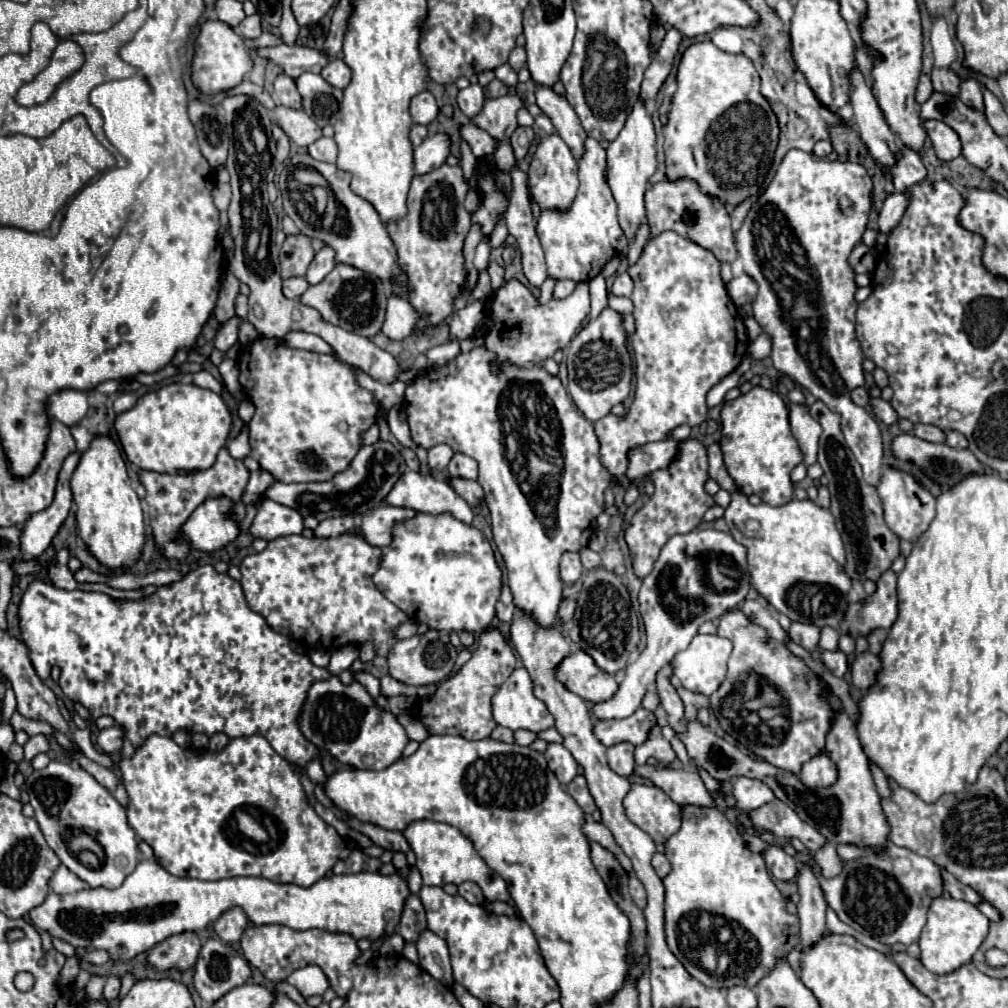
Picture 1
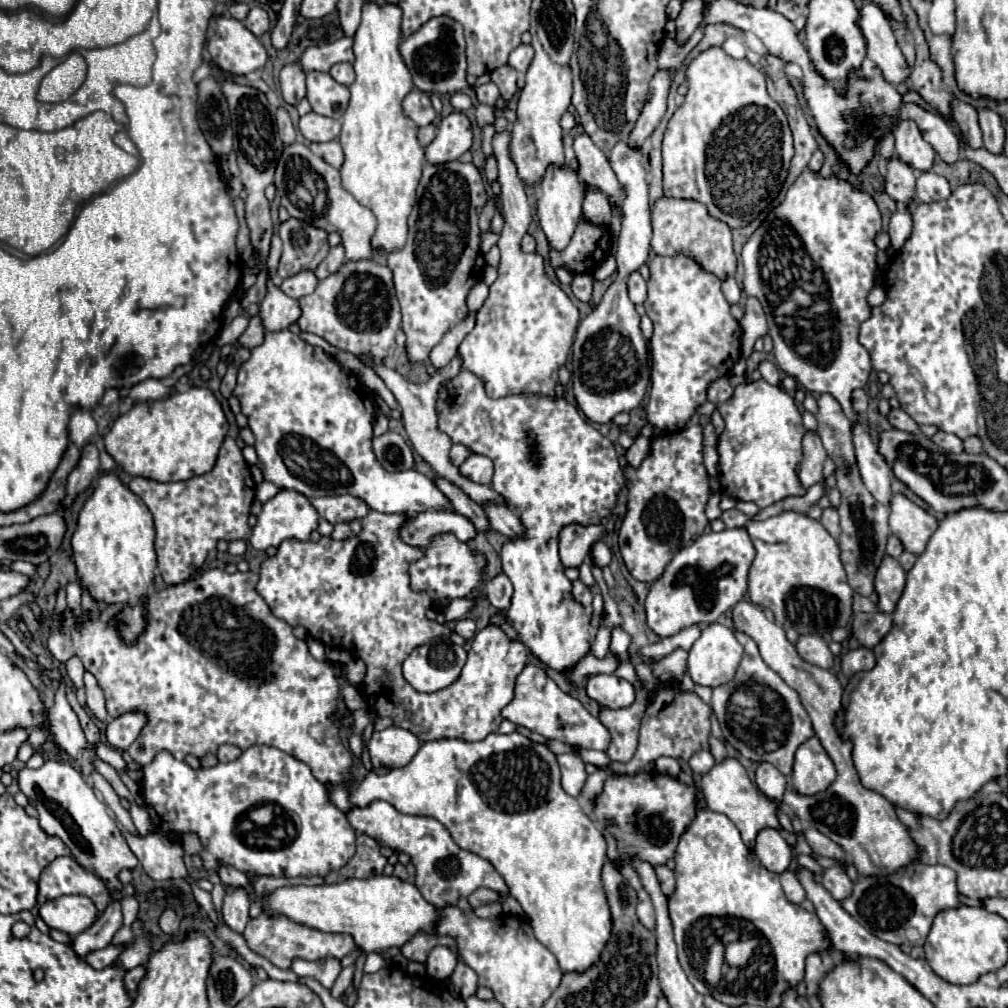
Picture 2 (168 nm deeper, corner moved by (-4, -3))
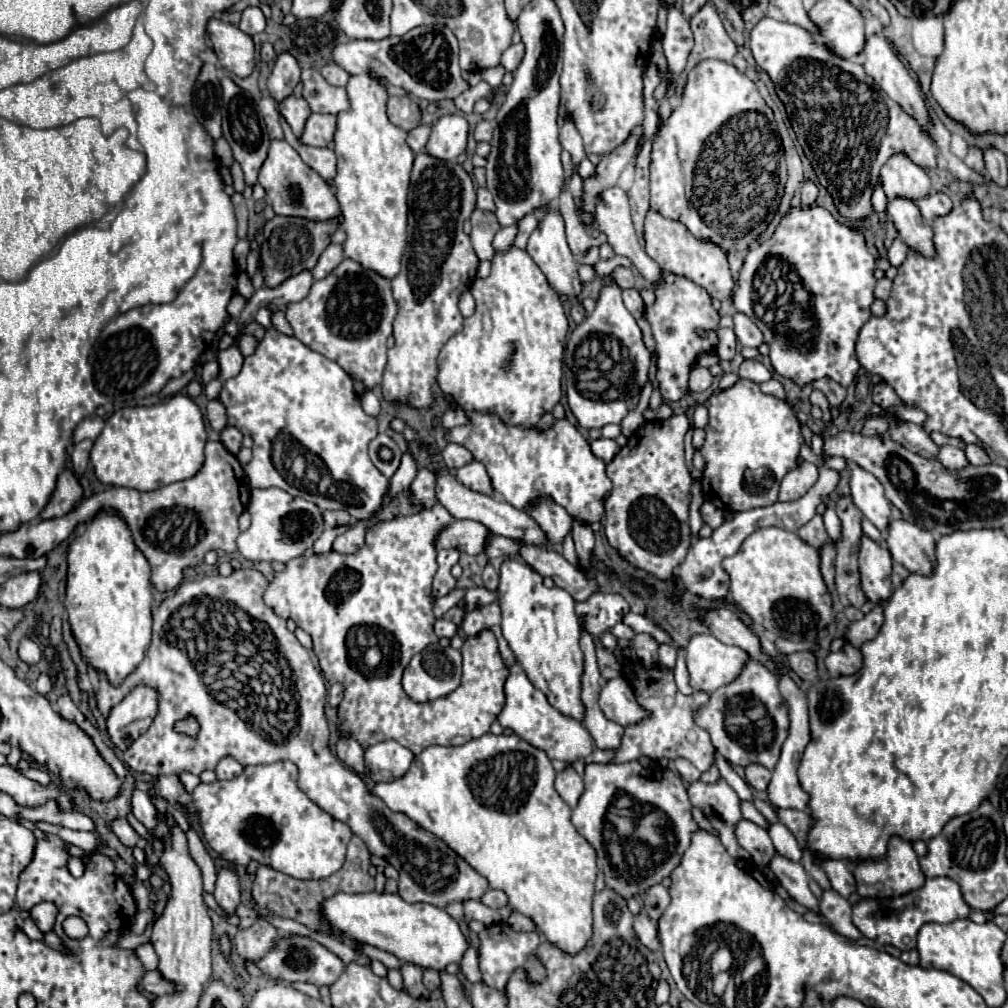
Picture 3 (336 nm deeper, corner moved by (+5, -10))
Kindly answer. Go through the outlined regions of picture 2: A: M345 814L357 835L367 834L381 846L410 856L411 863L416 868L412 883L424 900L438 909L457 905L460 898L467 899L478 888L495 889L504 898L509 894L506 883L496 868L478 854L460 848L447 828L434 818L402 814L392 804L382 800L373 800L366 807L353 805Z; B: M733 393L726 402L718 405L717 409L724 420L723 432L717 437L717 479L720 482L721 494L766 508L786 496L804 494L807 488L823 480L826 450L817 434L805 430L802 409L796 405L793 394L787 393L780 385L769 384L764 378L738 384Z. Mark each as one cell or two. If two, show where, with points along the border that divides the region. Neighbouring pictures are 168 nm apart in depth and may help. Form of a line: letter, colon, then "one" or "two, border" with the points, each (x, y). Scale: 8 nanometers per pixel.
A: one
B: two, border (806, 431), (801, 442), (802, 458), (796, 471), (797, 479), (805, 489)

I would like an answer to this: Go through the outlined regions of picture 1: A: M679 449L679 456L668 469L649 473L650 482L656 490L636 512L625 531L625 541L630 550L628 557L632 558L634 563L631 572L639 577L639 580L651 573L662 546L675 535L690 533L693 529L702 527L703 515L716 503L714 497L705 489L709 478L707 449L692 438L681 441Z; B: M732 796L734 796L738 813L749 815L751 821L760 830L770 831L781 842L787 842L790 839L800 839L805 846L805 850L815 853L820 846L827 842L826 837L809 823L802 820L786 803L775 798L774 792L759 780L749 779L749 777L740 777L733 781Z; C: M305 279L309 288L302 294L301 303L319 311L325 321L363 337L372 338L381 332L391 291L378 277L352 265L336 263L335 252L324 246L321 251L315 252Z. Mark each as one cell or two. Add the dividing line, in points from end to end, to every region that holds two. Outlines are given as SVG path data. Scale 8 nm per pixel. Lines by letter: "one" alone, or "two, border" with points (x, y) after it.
A: one
B: two, border (775, 798), (755, 808), (748, 814)
C: two, border (337, 263), (319, 282), (309, 286)

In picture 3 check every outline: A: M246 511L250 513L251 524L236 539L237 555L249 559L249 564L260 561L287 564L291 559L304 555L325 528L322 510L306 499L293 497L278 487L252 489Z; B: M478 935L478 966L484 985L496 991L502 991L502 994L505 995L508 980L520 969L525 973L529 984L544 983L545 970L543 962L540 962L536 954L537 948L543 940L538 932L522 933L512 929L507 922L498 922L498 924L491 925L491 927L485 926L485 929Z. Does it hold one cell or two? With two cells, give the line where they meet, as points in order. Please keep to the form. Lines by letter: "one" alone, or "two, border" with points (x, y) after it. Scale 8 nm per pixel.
A: one
B: one

